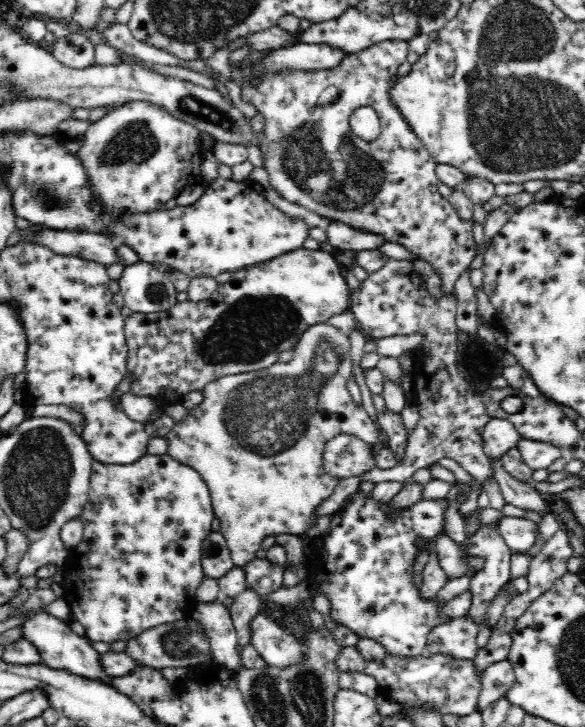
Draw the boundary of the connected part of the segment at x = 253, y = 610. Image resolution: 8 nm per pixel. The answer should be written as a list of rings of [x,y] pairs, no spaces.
[[[244,589],[244,592],[233,598],[229,607],[230,619],[234,623],[240,647],[252,642],[251,620],[260,613],[262,601],[258,599],[259,595],[254,589]]]

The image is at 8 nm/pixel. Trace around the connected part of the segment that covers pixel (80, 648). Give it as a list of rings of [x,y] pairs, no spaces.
[[[38,613],[21,624],[23,636],[34,643],[36,649],[40,649],[40,655],[44,663],[53,670],[62,670],[74,676],[82,676],[87,680],[100,680],[104,684],[112,686],[114,677],[106,675],[102,667],[102,654],[93,648],[93,642],[88,637],[75,633],[62,621],[48,613]]]

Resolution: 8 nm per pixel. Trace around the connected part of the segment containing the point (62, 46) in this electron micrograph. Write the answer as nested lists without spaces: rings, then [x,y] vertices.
[[[81,33],[56,38],[46,47],[58,62],[72,68],[90,67],[95,59],[94,44]]]

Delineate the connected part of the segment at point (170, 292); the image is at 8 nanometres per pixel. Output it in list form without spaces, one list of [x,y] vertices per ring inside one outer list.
[[[138,261],[125,266],[117,280],[125,306],[133,312],[151,314],[177,304],[177,290],[167,273],[160,273],[153,264]]]

